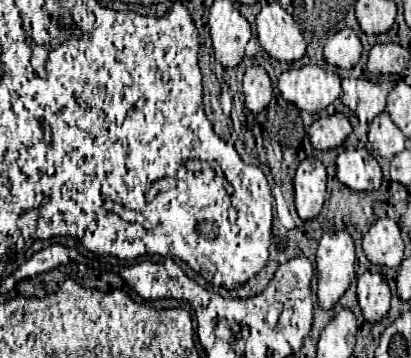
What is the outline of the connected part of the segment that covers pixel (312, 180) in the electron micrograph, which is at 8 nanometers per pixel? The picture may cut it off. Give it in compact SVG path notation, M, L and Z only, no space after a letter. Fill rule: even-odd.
M304 159L294 177L296 211L302 221L314 219L326 199L326 169L318 159Z

